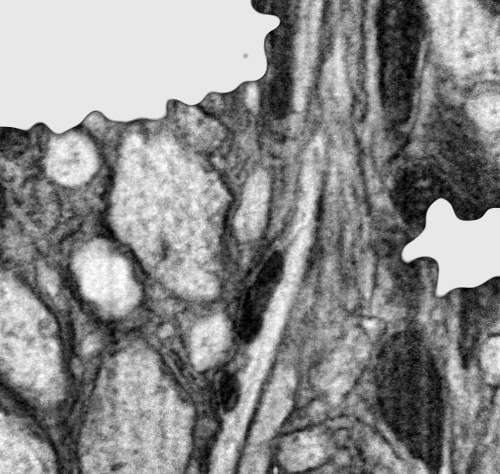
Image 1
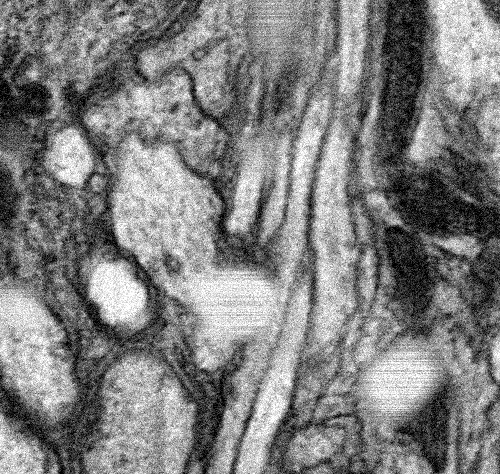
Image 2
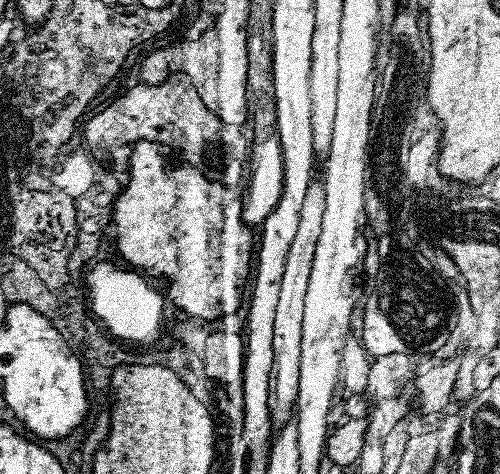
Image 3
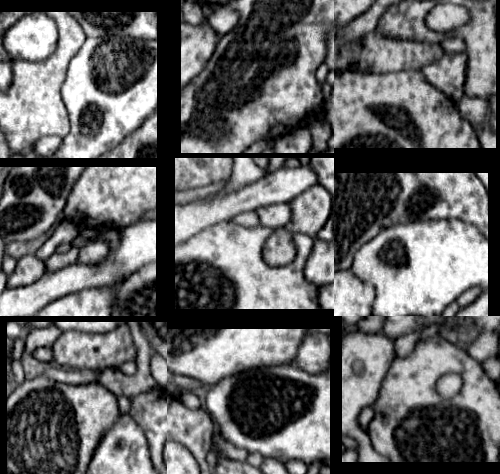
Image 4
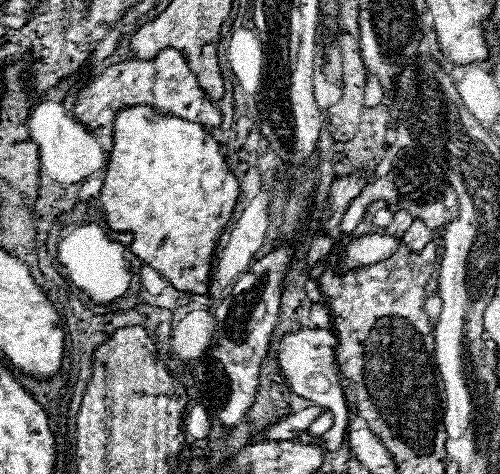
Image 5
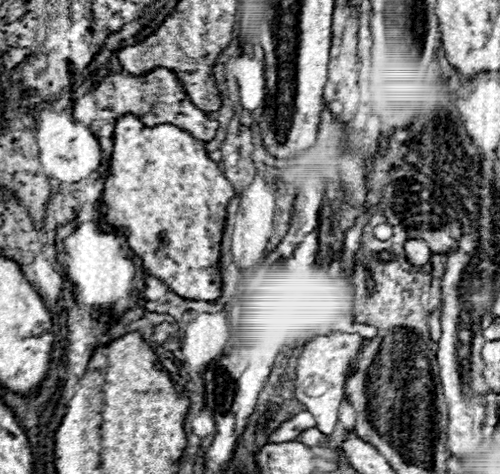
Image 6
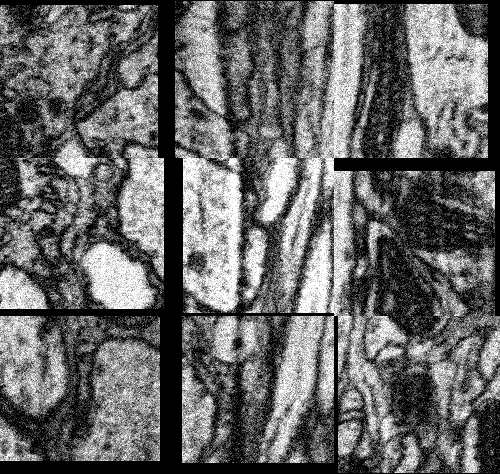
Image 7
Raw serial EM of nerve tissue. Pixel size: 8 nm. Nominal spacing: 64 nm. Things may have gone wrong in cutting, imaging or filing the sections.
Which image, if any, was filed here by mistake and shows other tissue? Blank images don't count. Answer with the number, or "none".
4

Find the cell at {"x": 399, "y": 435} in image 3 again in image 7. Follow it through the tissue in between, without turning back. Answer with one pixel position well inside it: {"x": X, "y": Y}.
{"x": 391, "y": 454}

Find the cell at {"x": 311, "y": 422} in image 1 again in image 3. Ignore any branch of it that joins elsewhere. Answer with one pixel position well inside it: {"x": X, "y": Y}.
{"x": 356, "y": 407}

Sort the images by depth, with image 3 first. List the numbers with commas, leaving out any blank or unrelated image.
3, 7, 2, 1, 6, 5

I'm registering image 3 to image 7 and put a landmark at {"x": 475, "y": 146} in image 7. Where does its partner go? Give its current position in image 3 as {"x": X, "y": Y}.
{"x": 496, "y": 144}

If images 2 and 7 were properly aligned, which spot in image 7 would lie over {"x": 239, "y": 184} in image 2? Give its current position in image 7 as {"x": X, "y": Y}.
{"x": 272, "y": 177}

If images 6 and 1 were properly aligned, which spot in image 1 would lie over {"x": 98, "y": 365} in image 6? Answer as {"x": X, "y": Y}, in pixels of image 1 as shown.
{"x": 107, "y": 365}

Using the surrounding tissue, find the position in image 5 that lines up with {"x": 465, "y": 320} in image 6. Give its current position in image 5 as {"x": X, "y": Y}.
{"x": 463, "y": 317}

